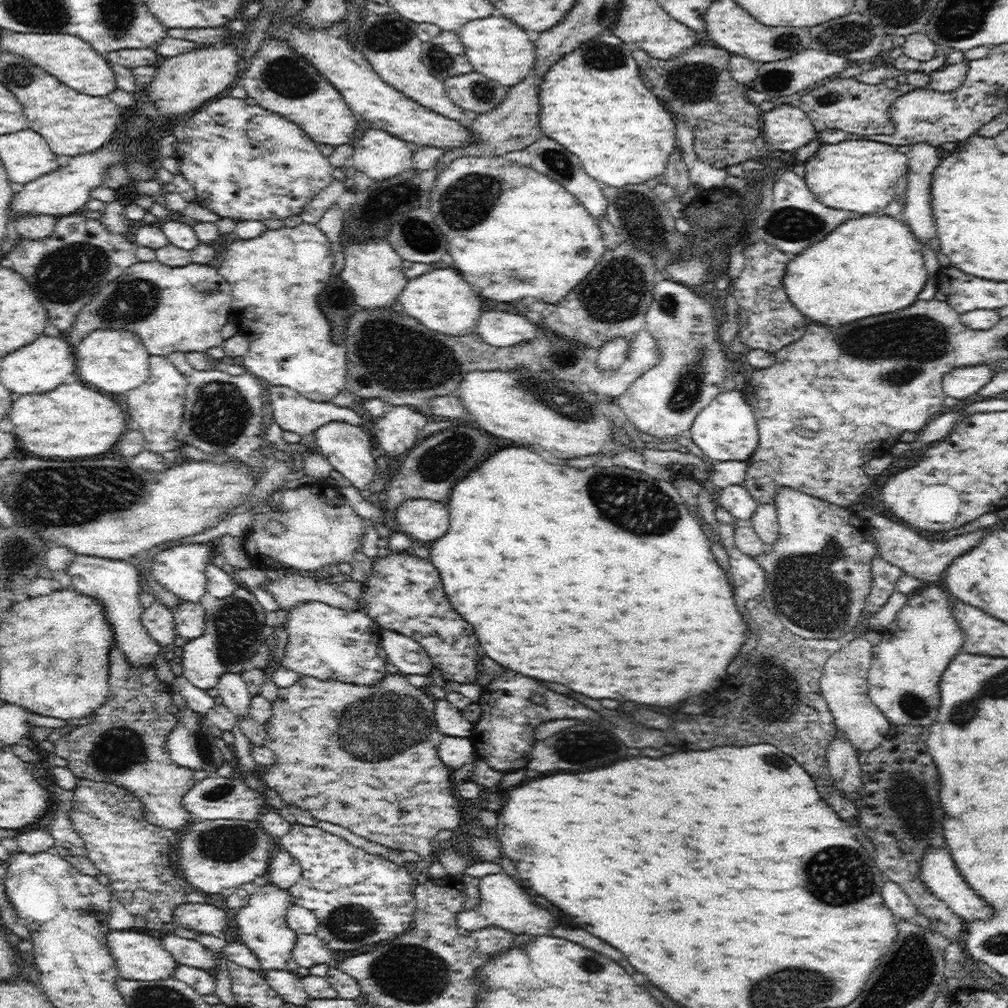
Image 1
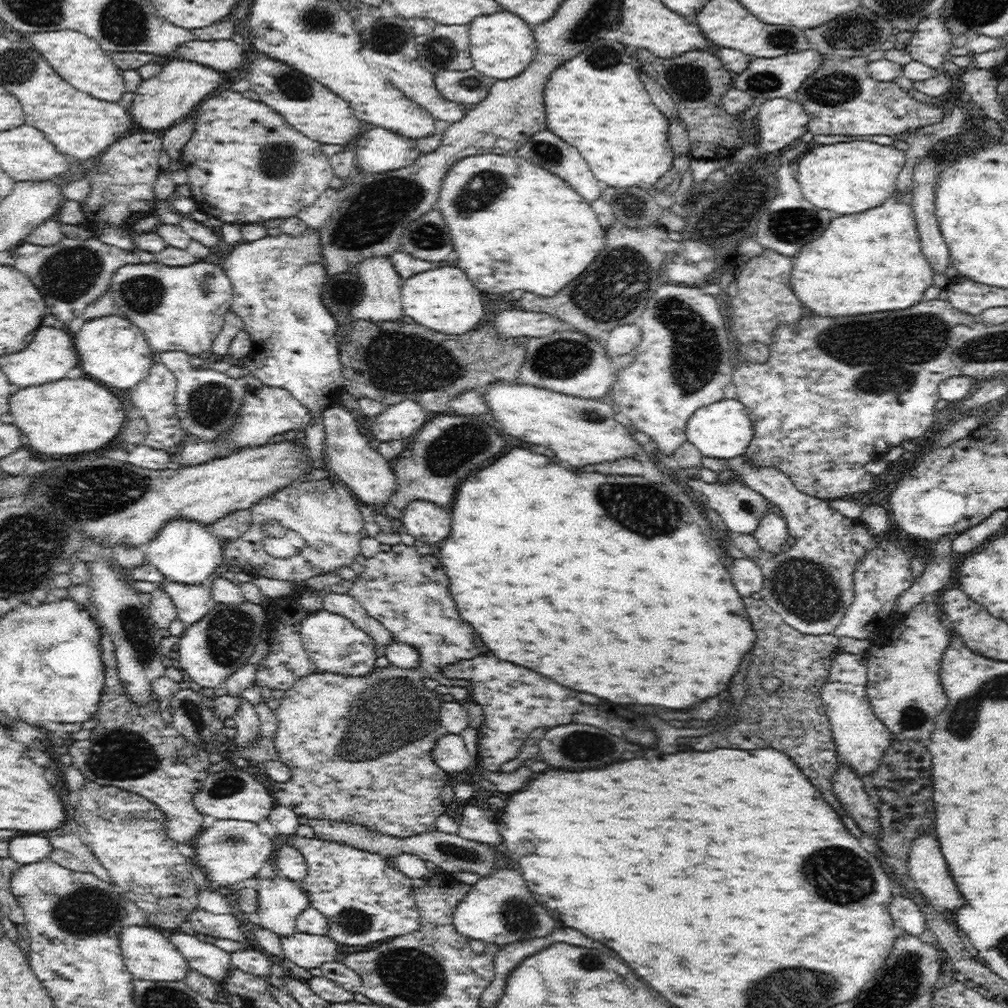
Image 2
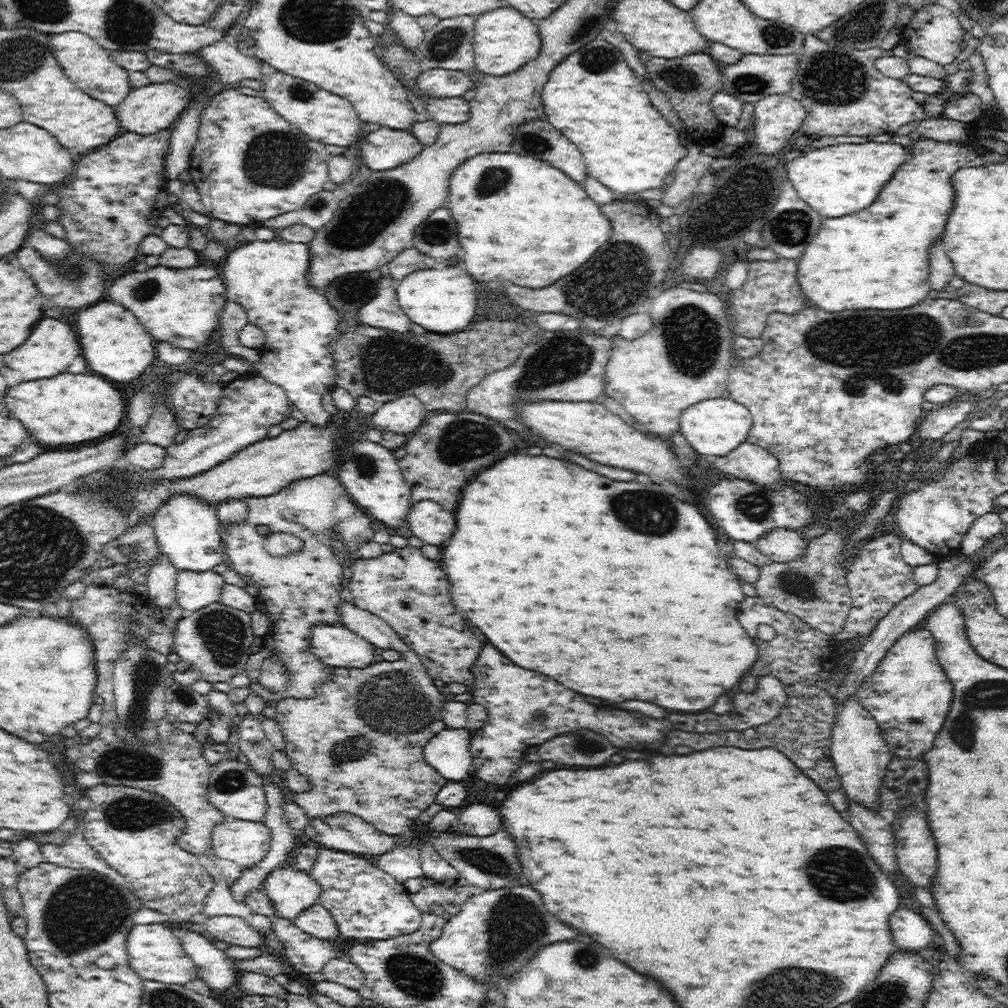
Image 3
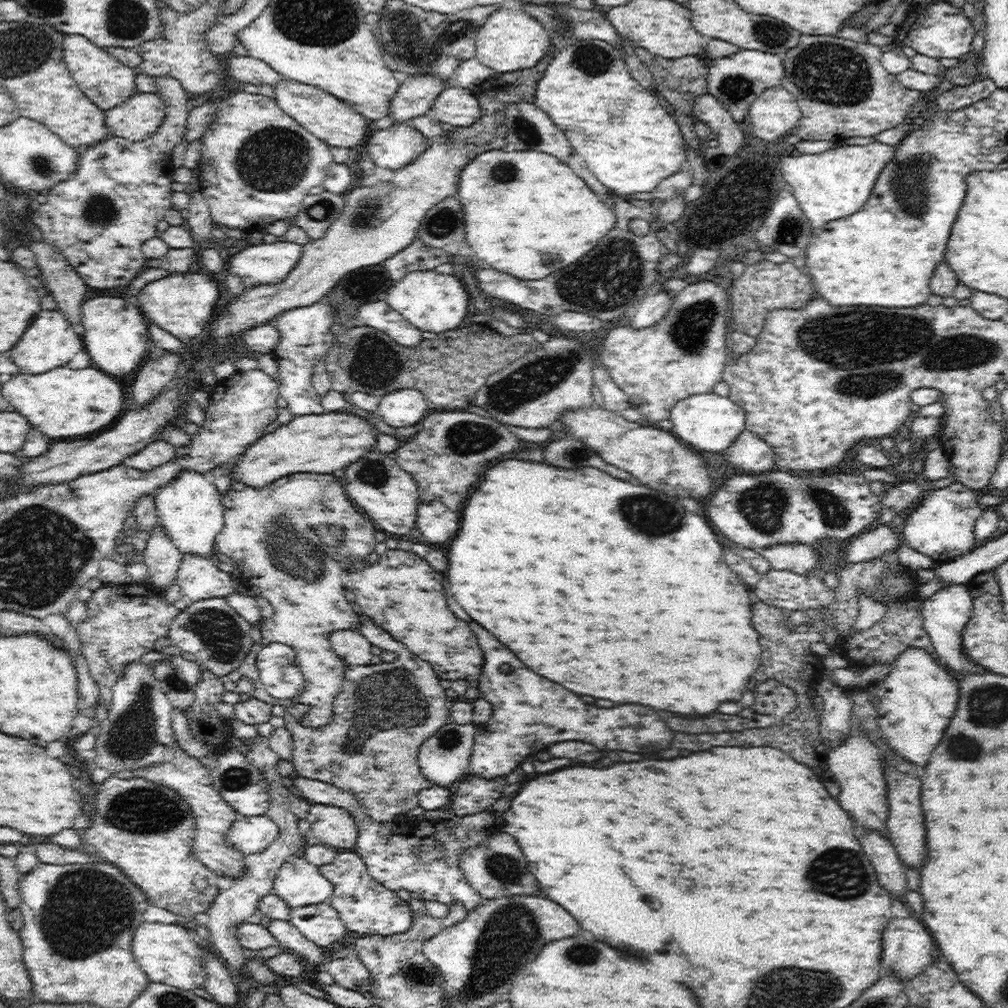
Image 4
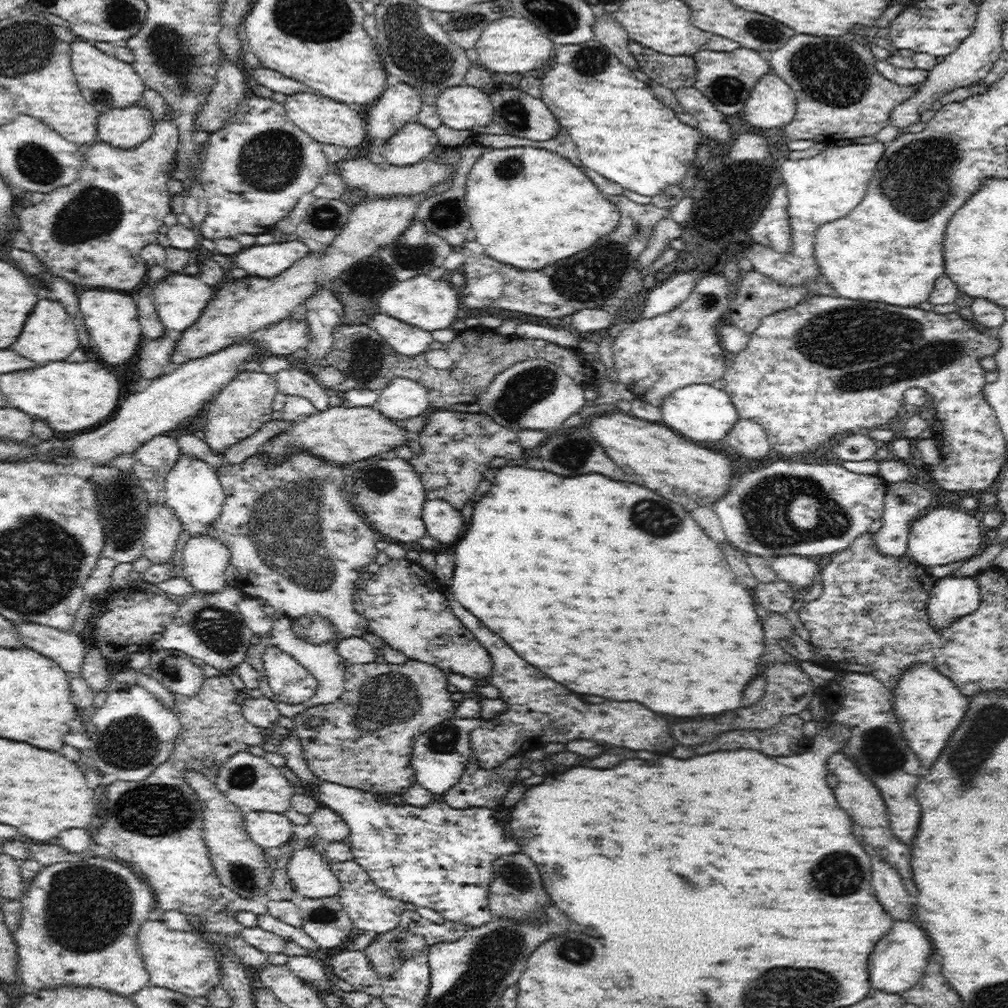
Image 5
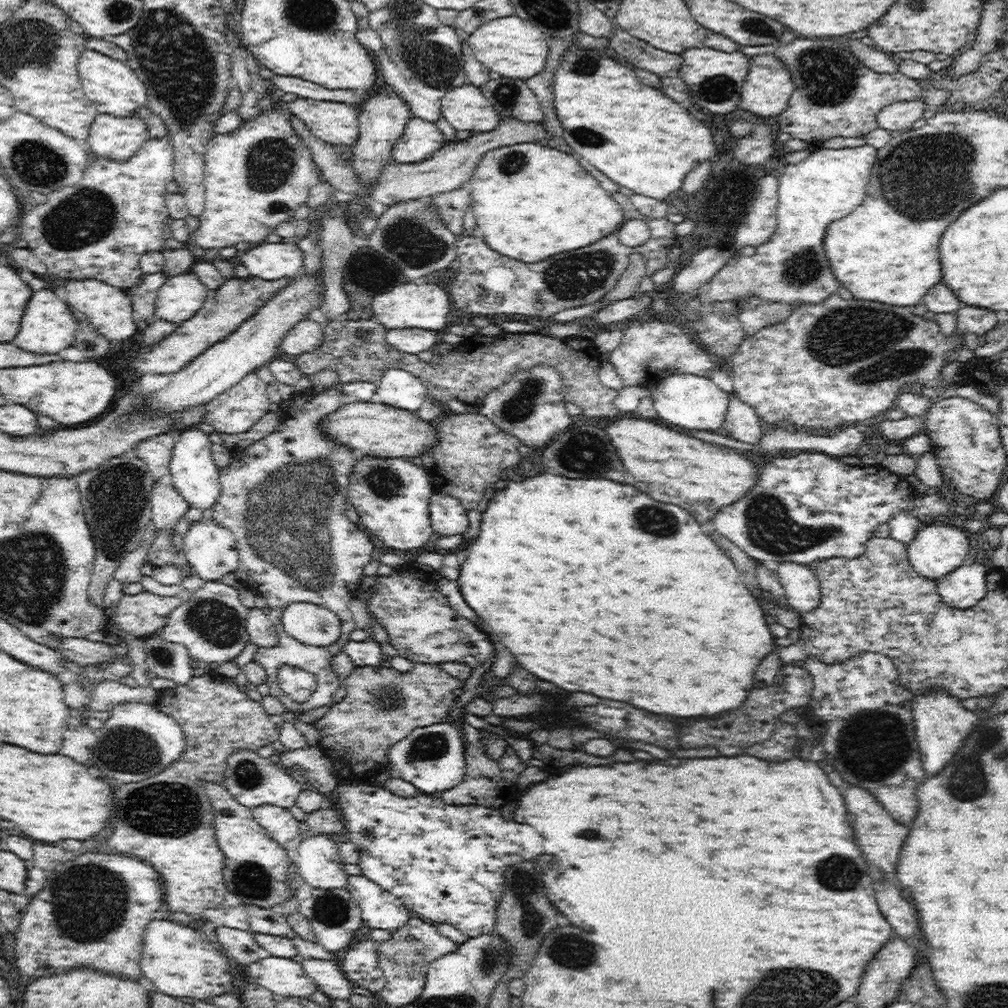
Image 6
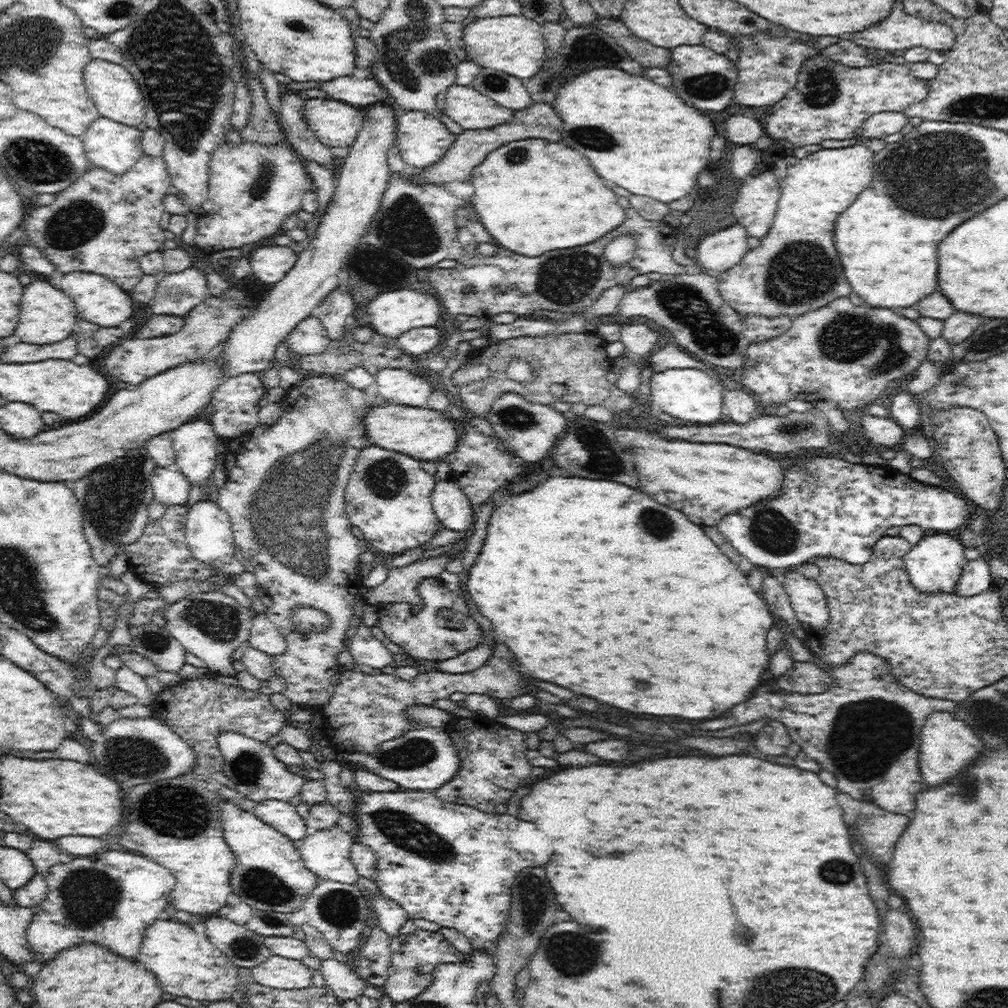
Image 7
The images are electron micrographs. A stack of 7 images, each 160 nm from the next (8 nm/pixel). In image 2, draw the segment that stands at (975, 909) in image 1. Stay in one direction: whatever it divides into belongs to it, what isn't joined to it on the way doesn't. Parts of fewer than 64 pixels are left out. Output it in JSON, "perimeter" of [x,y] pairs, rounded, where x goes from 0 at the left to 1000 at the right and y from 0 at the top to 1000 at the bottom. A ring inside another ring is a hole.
{"perimeter":[[[915,827],[907,831],[899,856],[904,873],[917,891],[941,906],[956,899],[958,893],[952,889],[952,883],[940,865],[929,829]]]}

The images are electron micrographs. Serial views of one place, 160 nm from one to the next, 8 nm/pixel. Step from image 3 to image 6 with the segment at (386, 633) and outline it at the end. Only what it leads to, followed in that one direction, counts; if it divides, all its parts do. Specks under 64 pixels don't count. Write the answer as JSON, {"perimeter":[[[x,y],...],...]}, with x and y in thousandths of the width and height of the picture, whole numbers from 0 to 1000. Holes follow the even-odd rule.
{"perimeter":[[[412,658],[411,663],[407,665],[407,667],[396,667],[391,663],[380,663],[379,661],[352,661],[349,664],[349,669],[347,669],[341,677],[339,677],[339,687],[333,693],[331,697],[327,699],[327,702],[321,710],[315,712],[315,714],[312,715],[310,718],[314,723],[316,728],[316,739],[315,741],[321,746],[321,749],[327,753],[329,757],[329,768],[336,773],[337,775],[342,775],[343,777],[352,777],[358,778],[364,775],[369,775],[369,770],[372,771],[372,768],[379,764],[386,764],[385,758],[385,742],[391,741],[394,737],[397,737],[397,734],[400,734],[415,721],[424,721],[428,718],[439,717],[444,712],[444,708],[446,708],[446,704],[448,704],[448,700],[451,698],[449,694],[451,690],[448,688],[450,683],[458,683],[460,680],[460,675],[454,675],[448,671],[445,671],[438,663],[436,663],[435,660],[427,659],[427,658]]]}

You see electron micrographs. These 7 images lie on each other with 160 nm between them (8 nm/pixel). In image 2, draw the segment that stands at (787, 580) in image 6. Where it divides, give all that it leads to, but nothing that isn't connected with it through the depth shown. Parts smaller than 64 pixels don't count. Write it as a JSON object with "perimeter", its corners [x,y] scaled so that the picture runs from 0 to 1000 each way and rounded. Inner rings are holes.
{"perimeter":[[[771,506],[756,513],[747,531],[758,548],[775,549],[784,542],[780,539],[784,532],[779,514]]]}

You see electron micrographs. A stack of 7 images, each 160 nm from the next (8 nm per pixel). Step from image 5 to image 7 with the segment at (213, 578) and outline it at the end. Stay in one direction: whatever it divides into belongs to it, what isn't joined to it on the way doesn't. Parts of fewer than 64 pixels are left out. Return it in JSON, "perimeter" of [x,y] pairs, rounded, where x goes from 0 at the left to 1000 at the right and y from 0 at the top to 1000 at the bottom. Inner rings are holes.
{"perimeter":[[[196,497],[186,506],[184,537],[194,556],[211,562],[218,572],[230,571],[242,567],[242,562],[232,553],[233,538],[227,510],[216,502],[215,498]]]}

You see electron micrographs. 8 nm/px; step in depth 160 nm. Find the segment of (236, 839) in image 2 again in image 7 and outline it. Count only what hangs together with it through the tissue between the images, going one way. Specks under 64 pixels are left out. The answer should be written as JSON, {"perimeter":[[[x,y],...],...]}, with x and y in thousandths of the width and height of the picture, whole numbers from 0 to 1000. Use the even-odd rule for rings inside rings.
{"perimeter":[[[266,793],[258,795],[250,805],[258,813],[283,827],[292,836],[299,836],[304,829],[303,813],[286,796]]]}

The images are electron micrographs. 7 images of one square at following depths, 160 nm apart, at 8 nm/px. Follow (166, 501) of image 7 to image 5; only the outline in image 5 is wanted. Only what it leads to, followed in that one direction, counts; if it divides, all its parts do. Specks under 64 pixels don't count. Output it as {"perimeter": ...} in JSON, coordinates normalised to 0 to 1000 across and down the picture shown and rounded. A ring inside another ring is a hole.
{"perimeter":[[[149,500],[142,538],[142,552],[152,560],[169,558],[175,536],[182,527],[179,515],[164,500]]]}

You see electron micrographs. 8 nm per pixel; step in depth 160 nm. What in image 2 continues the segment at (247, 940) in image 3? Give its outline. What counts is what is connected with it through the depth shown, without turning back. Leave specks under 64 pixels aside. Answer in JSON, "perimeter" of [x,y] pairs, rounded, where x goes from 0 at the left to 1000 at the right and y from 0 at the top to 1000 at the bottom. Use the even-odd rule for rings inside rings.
{"perimeter":[[[194,900],[188,907],[188,914],[194,925],[211,929],[214,932],[244,933],[242,926],[238,923],[238,914],[236,914],[232,906],[212,907]]]}

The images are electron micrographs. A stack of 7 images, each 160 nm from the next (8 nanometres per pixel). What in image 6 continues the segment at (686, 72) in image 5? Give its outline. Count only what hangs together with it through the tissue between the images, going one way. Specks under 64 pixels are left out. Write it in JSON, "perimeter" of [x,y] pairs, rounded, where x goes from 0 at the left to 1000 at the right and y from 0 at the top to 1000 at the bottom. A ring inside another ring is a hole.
{"perimeter":[[[611,27],[609,34],[605,36],[604,46],[630,66],[653,73],[656,77],[674,75],[676,54],[655,50],[614,27]]]}

